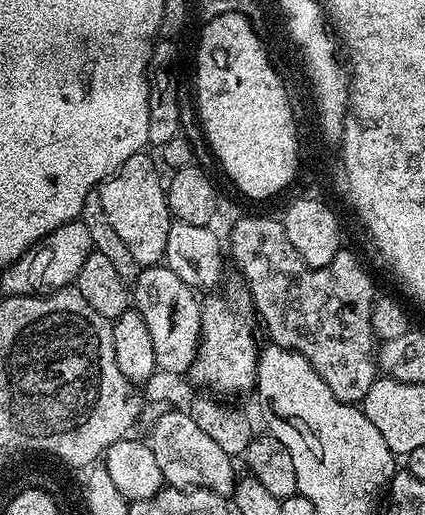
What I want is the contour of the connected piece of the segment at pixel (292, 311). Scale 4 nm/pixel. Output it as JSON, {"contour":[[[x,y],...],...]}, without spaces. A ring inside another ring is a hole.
{"contour":[[[273,215],[239,218],[229,233],[229,241],[227,237],[227,249],[228,252],[229,249],[233,252],[233,257],[245,276],[243,285],[249,290],[256,316],[265,320],[265,329],[269,332],[268,340],[307,358],[315,371],[319,371],[323,383],[331,387],[331,395],[335,395],[335,399],[348,405],[357,405],[363,400],[367,391],[371,391],[371,383],[379,376],[373,332],[374,274],[367,268],[366,262],[360,257],[361,262],[349,247],[343,247],[329,265],[311,268],[301,258],[299,251],[291,247],[291,239],[287,239],[285,229],[273,224]]]}

